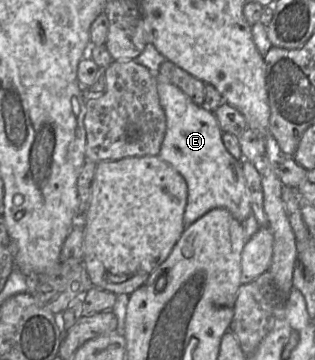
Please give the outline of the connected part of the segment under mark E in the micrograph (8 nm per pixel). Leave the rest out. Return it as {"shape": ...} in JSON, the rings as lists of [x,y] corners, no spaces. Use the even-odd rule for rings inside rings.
{"shape":[[[157,76],[159,102],[166,117],[166,133],[159,158],[171,165],[185,179],[188,187],[184,229],[215,208],[228,210],[240,222],[252,214],[250,192],[243,174],[242,160],[235,159],[224,146],[214,113],[198,106],[177,86]]]}

